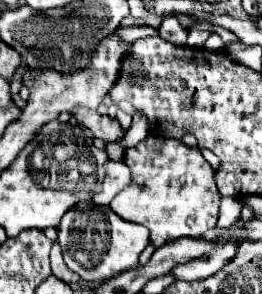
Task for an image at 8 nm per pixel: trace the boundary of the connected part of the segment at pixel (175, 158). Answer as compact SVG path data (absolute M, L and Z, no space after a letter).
M148 135L144 141L140 141L134 147L124 149L124 159L122 159L134 175L132 187L120 191L116 199L112 199L110 207L116 215L130 223L140 223L150 229L150 243L158 249L164 243L176 241L180 237L194 237L202 235L208 229L216 227L218 221L218 205L220 205L220 193L216 189L214 181L214 169L208 165L208 161L202 157L198 147L186 147L178 139L166 139L158 135Z

